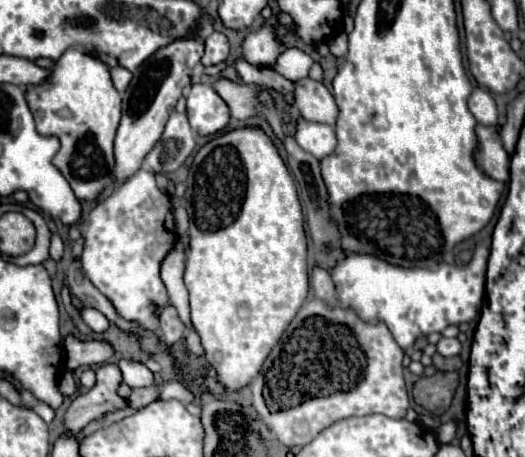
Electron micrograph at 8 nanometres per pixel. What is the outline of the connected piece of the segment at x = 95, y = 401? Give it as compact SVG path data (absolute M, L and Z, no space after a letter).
M106 364L96 370L96 386L86 394L74 398L64 414L64 428L70 436L76 436L88 422L100 418L102 414L116 410L116 400L120 398L116 388L122 382L116 364Z

